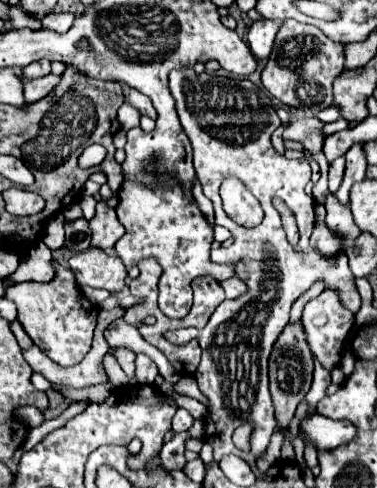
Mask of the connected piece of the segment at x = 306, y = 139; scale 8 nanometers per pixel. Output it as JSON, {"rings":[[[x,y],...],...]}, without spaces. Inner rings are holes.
{"rings":[[[309,117],[309,119],[291,119],[283,139],[285,141],[301,141],[305,145],[307,151],[311,153],[321,153],[323,147],[323,127],[325,123],[317,117]]]}

